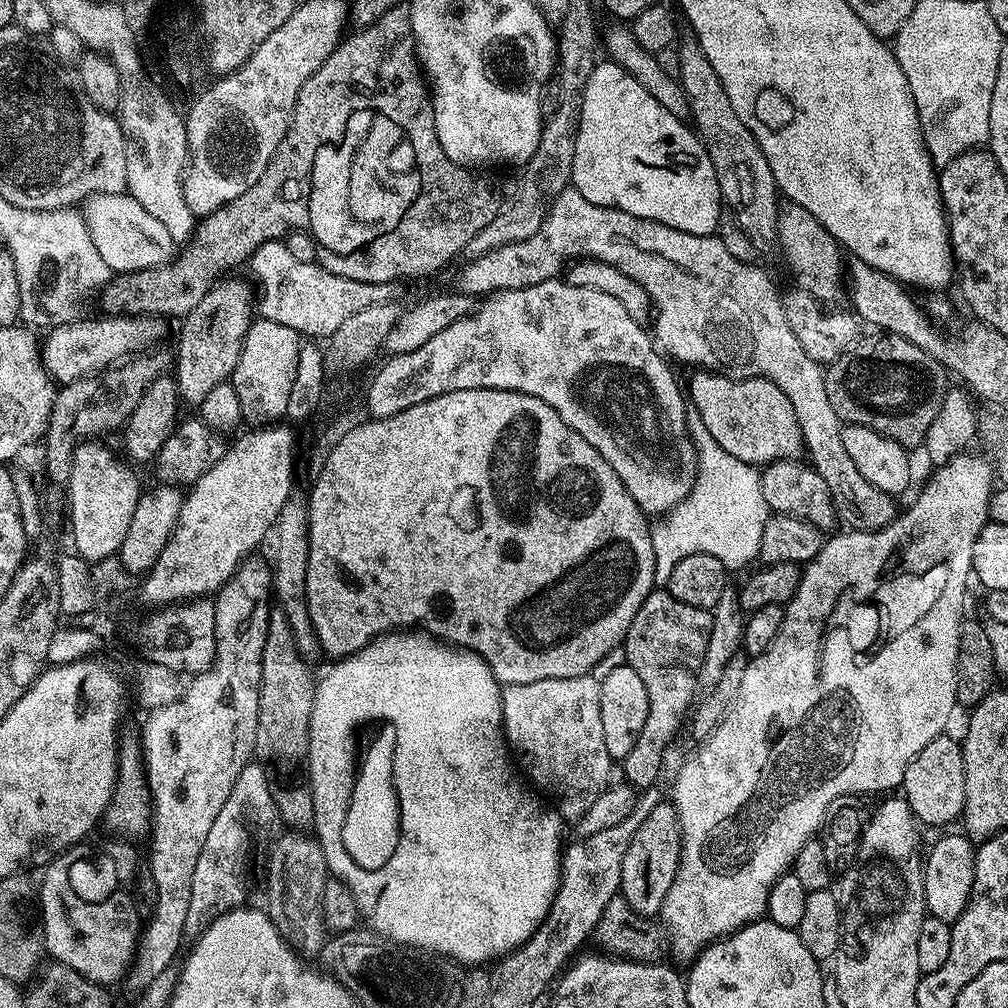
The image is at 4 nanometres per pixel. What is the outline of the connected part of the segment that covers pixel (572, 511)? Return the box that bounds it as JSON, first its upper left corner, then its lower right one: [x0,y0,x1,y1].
[306,388,656,686]

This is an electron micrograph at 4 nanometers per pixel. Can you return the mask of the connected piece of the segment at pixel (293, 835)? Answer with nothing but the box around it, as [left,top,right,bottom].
[266,830,330,958]

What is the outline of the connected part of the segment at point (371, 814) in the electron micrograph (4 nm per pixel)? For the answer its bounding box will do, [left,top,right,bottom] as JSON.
[342,730,400,854]

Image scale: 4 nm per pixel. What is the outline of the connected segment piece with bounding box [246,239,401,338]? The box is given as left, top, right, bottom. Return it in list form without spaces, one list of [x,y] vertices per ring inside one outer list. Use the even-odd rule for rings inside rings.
[[[283,239],[265,240],[247,261],[246,268],[256,279],[254,288],[258,293],[259,315],[270,322],[279,322],[281,326],[290,326],[290,330],[306,338],[330,338],[334,330],[338,330],[346,318],[358,314],[358,310],[366,310],[366,306],[394,300],[401,295],[399,283],[354,282],[354,278],[330,274],[319,263],[298,262],[298,258],[286,250]]]

